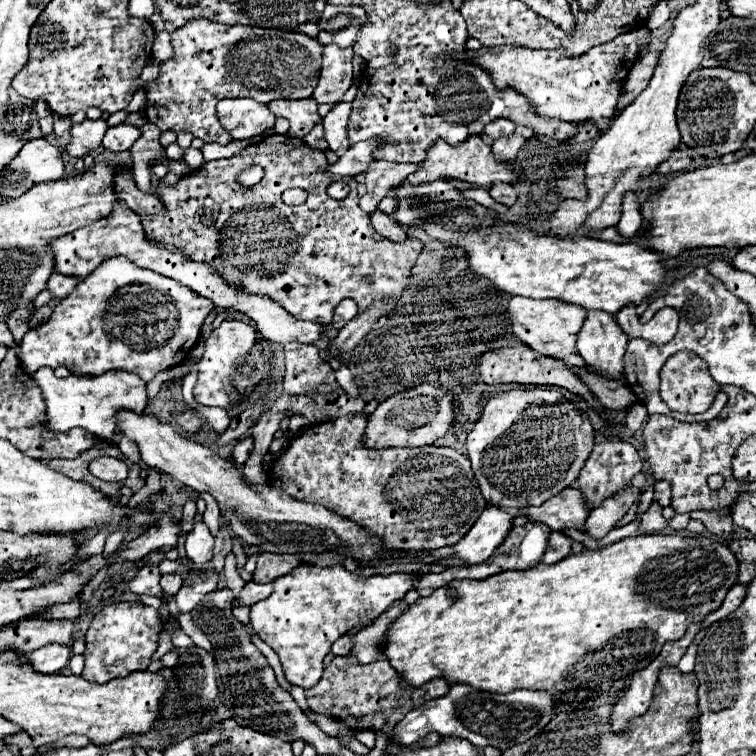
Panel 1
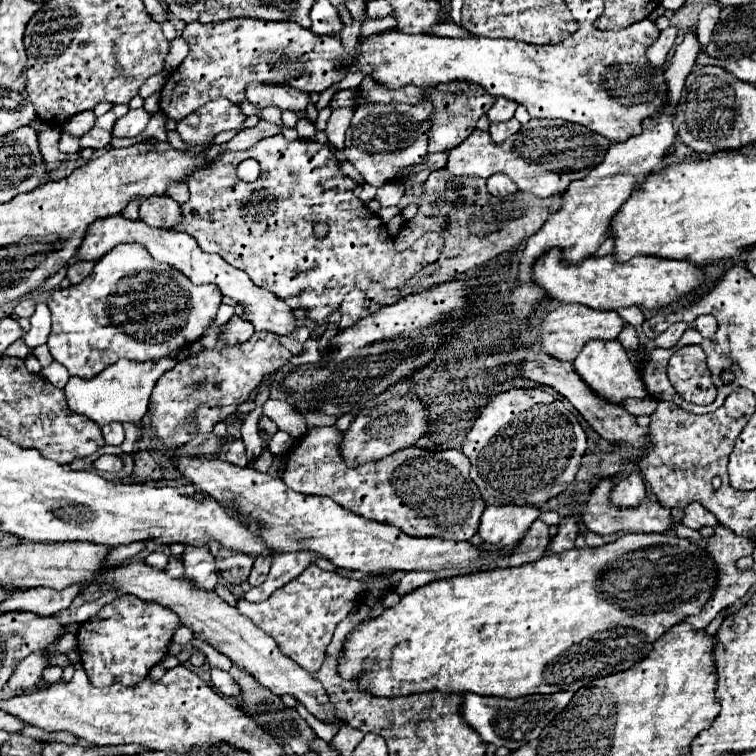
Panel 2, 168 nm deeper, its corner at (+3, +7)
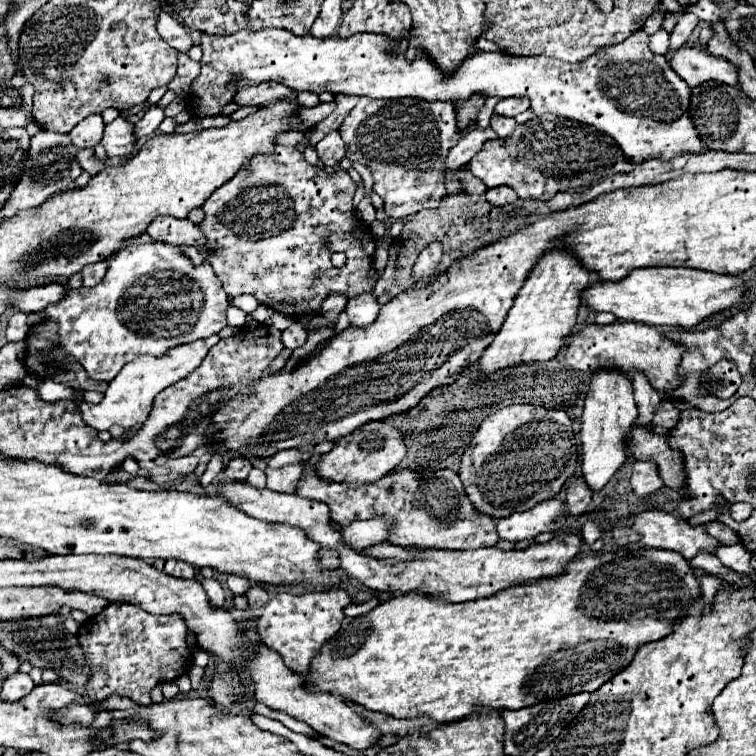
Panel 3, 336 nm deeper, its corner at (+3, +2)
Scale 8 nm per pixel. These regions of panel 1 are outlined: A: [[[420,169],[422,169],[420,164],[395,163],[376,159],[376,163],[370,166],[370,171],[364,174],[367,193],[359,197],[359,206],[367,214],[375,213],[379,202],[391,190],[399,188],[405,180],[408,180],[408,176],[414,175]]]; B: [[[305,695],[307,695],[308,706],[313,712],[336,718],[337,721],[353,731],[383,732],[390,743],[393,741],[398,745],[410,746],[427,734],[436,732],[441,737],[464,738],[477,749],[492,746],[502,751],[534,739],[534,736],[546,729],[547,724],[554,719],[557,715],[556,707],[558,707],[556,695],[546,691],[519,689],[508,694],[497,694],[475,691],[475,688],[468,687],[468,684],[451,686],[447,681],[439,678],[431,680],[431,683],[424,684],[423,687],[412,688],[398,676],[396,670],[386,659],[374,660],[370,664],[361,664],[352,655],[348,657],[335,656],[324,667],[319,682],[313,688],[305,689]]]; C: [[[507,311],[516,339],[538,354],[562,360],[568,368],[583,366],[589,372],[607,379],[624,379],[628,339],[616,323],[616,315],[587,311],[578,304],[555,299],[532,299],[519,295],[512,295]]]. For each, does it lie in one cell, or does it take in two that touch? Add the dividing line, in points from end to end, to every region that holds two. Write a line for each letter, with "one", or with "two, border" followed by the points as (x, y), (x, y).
A: one
B: two, border (451, 686), (444, 695), (429, 699), (412, 709), (393, 729), (392, 740)
C: two, border (587, 311), (585, 321), (577, 334), (575, 343), (583, 365)

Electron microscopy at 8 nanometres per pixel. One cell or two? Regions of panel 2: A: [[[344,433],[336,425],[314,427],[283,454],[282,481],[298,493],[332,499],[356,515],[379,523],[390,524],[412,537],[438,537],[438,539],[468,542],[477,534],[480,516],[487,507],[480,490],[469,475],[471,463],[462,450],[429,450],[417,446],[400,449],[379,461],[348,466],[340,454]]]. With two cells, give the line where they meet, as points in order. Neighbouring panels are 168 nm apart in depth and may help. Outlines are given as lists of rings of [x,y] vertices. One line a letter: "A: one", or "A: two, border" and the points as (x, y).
A: one

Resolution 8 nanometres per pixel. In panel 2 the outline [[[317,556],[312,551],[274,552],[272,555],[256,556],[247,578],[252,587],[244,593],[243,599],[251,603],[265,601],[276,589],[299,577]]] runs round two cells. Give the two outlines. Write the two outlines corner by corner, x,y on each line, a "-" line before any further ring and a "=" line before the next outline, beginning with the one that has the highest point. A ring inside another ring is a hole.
312,551
274,552
267,579
262,585
252,586
247,593
244,593
243,599
251,603
265,601
276,589
299,577
304,569
313,564
317,556
318,554
=
272,555
256,556
254,558
253,567
247,580
252,586
259,586
267,579
272,563

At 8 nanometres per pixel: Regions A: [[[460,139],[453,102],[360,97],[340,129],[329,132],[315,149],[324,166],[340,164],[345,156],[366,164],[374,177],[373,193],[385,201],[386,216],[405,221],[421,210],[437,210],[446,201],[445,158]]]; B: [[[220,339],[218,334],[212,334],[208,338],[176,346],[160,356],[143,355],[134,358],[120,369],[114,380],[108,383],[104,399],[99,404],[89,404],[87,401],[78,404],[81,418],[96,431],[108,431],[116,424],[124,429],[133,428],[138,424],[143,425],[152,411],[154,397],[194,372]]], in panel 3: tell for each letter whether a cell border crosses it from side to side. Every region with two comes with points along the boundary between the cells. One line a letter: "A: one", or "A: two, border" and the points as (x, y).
A: two, border (339, 130), (339, 135), (344, 142), (346, 150), (345, 155)
B: one

